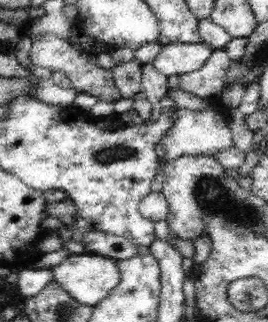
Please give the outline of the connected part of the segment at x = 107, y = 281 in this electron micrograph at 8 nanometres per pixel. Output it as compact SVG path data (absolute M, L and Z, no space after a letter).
M91 254L70 255L53 266L56 283L79 304L94 306L121 282L116 259Z

